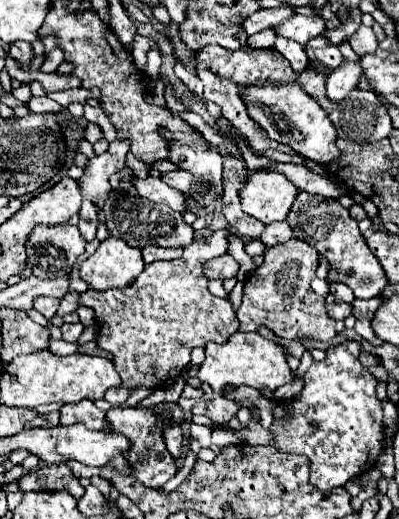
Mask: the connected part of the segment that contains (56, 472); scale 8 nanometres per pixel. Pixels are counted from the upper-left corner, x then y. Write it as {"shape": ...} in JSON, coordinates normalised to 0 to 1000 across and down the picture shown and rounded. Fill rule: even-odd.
{"shape":[[[103,894],[88,909],[73,909],[48,921],[48,940],[58,948],[88,948],[88,944],[168,944],[183,960],[208,956],[208,936],[198,925],[178,913],[178,906],[163,894]]]}

